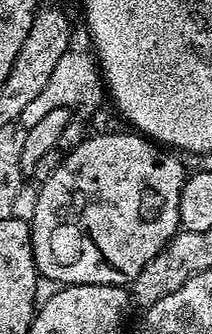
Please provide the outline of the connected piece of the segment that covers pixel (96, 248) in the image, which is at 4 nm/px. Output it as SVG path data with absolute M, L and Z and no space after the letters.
M123 129L114 131L105 131L103 133L92 133L89 139L84 139L69 155L65 154L61 158L58 169L45 183L39 184L40 192L36 195L36 208L32 211L30 218L30 230L32 232L32 256L36 262L37 272L46 278L53 278L64 285L81 283L82 285L102 285L110 283L113 285L128 285L136 278L136 275L142 271L158 252L164 248L169 241L176 235L180 227L180 218L178 217L178 197L182 191L182 185L186 178L186 170L175 159L171 150L157 145L153 140L139 134L131 133L127 135Z

